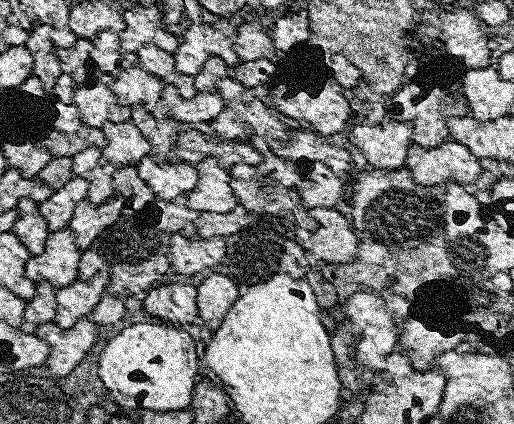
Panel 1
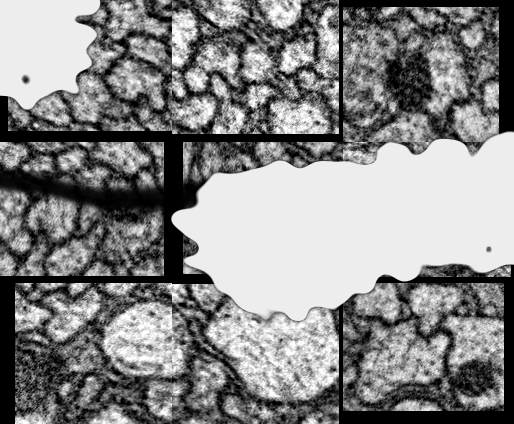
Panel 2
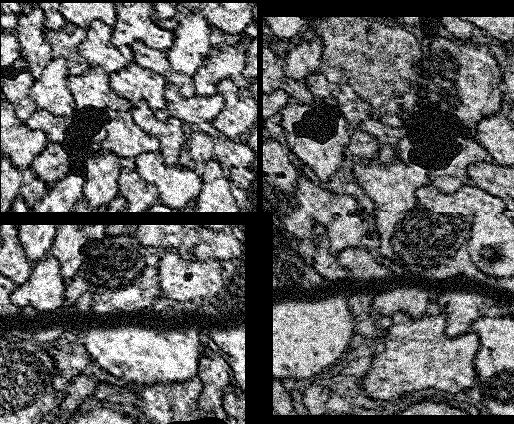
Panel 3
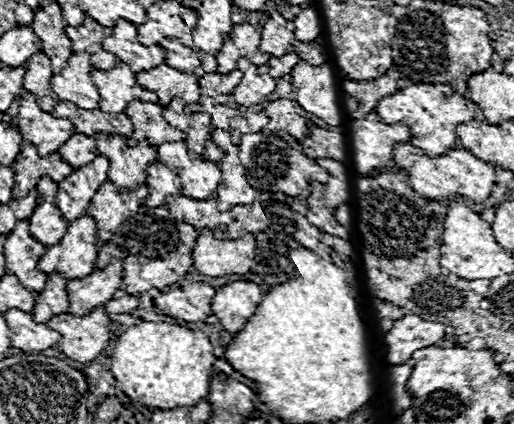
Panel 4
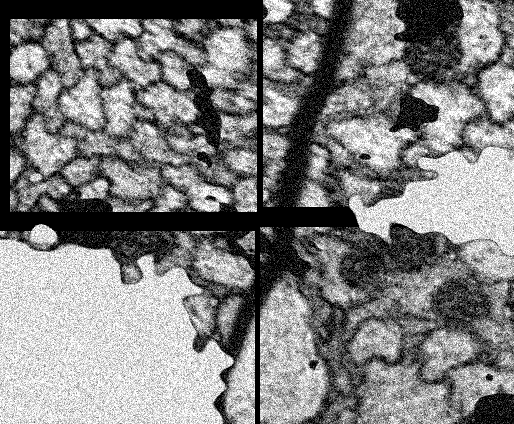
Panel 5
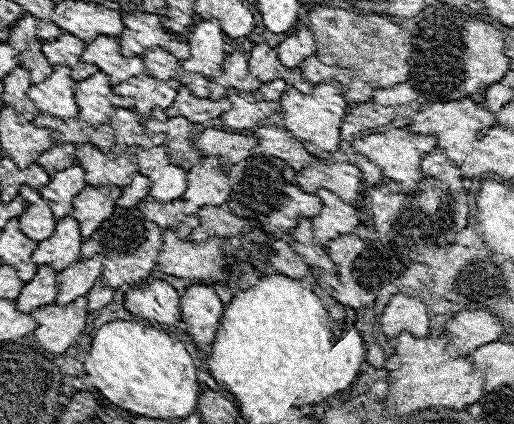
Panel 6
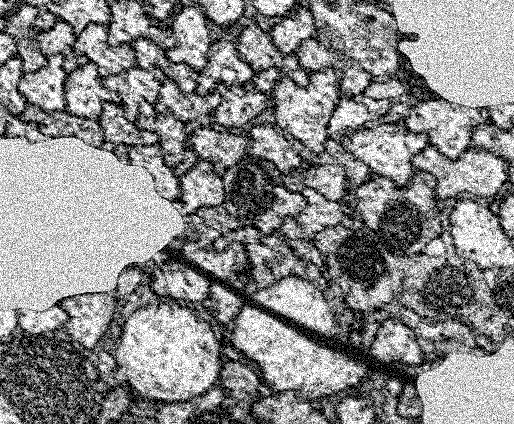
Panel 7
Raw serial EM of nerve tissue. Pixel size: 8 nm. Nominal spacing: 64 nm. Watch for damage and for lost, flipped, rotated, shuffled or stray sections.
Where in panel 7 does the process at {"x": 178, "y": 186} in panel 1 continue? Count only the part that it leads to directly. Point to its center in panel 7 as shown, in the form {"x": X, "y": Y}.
{"x": 162, "y": 186}

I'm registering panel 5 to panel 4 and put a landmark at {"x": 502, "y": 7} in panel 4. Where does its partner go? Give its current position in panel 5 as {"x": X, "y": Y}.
{"x": 510, "y": 0}

